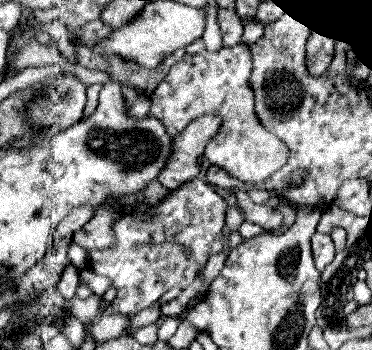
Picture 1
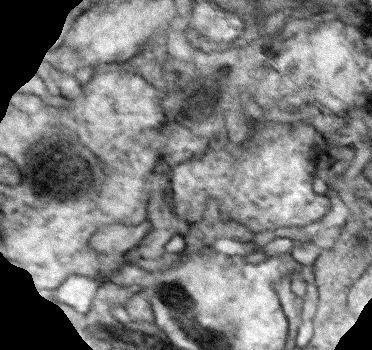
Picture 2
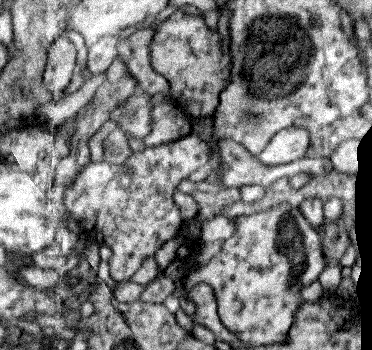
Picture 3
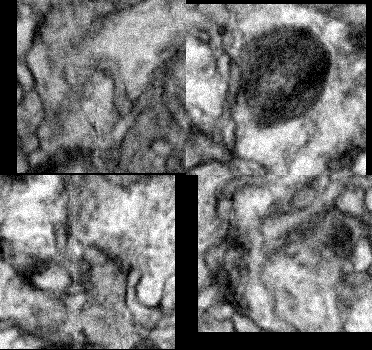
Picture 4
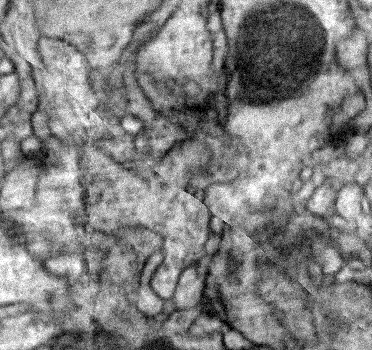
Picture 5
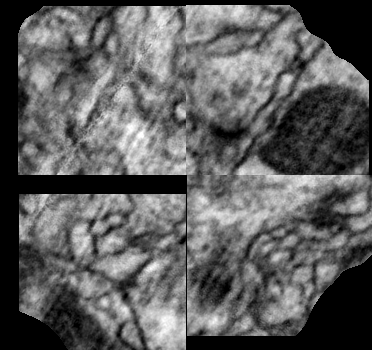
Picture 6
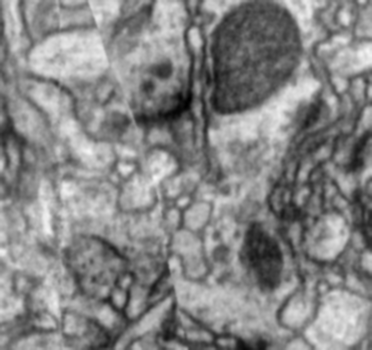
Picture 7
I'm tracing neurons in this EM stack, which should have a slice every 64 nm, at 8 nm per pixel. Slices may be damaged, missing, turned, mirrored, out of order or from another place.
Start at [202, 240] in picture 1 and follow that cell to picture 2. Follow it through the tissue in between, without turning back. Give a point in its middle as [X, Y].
[267, 182]

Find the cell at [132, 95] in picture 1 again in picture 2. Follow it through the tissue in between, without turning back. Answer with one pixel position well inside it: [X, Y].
[180, 74]

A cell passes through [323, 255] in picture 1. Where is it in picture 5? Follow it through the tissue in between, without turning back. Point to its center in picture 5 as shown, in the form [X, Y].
[320, 204]

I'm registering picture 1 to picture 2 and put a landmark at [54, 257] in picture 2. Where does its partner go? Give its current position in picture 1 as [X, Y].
[344, 153]

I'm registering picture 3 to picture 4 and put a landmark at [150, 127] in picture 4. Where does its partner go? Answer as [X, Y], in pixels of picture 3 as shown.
[108, 101]

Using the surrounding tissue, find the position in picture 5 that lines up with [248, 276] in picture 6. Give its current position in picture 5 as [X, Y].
[306, 226]

